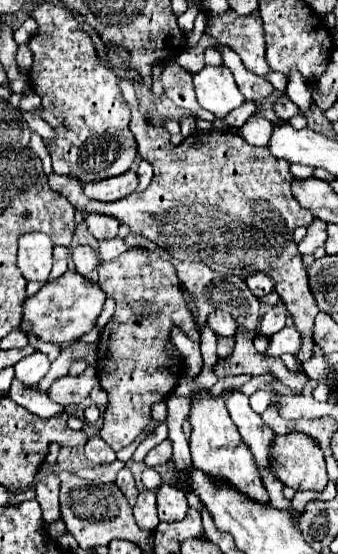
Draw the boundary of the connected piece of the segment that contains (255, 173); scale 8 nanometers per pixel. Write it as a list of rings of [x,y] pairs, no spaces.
[[[119,78],[119,84],[121,84],[121,92],[123,92],[125,100],[131,106],[131,132],[137,140],[139,154],[147,162],[151,162],[153,170],[155,170],[151,184],[143,192],[133,192],[127,198],[121,198],[117,202],[105,204],[105,202],[91,200],[83,194],[79,180],[67,180],[67,176],[52,174],[52,161],[47,147],[42,138],[32,131],[28,147],[41,159],[45,175],[51,174],[49,176],[49,188],[55,190],[57,194],[65,196],[73,204],[75,212],[81,212],[83,216],[91,214],[91,212],[111,216],[111,218],[119,220],[121,224],[129,226],[129,230],[133,234],[139,234],[139,236],[155,242],[155,244],[159,244],[159,248],[167,250],[177,260],[205,262],[215,272],[243,276],[243,280],[251,274],[257,274],[257,272],[271,276],[275,280],[277,294],[285,302],[287,312],[291,314],[295,328],[301,334],[301,350],[295,354],[297,364],[303,366],[305,362],[309,362],[313,356],[313,344],[315,344],[313,342],[313,320],[319,314],[319,308],[311,296],[311,290],[307,284],[307,270],[305,270],[303,260],[299,256],[297,244],[293,242],[293,230],[297,226],[309,226],[313,216],[307,208],[299,206],[291,194],[291,182],[295,176],[291,174],[287,160],[275,158],[267,148],[257,148],[257,146],[247,144],[239,134],[235,134],[231,130],[221,130],[221,132],[219,130],[207,130],[207,132],[195,130],[179,146],[173,146],[171,134],[163,126],[151,124],[139,112],[139,100],[135,96],[135,88],[123,78]]]

